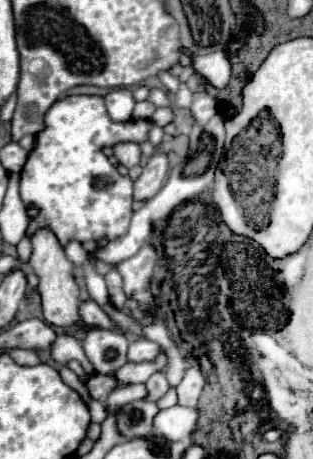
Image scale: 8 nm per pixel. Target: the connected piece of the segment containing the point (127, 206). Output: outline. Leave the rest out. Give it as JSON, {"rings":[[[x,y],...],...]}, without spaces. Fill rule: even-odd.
{"rings":[[[71,95],[55,101],[45,113],[45,127],[35,135],[35,147],[29,151],[27,163],[21,169],[21,199],[27,209],[37,209],[39,213],[29,221],[27,237],[33,237],[39,229],[49,229],[57,235],[59,243],[65,247],[69,241],[109,241],[119,239],[129,229],[129,219],[133,215],[133,181],[111,165],[103,147],[113,147],[117,143],[137,143],[147,141],[153,127],[149,119],[129,119],[123,123],[111,121],[105,109],[105,99],[101,95]]]}

